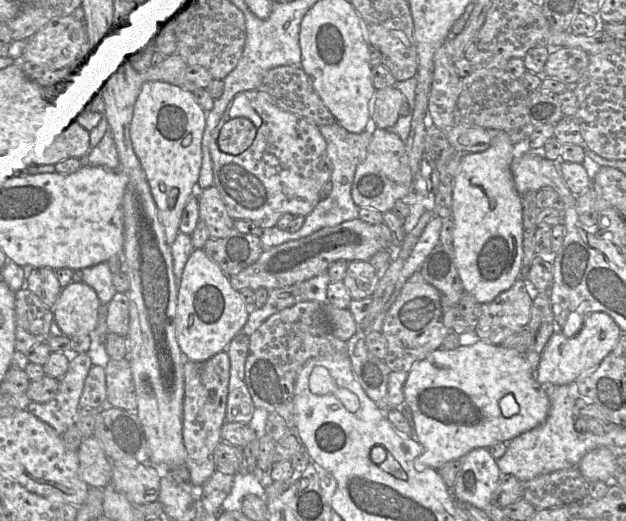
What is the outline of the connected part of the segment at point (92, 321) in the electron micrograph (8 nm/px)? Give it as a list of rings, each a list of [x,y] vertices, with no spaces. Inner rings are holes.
[[[72,281],[59,294],[53,307],[54,320],[67,337],[89,334],[97,326],[100,304],[92,287]]]

